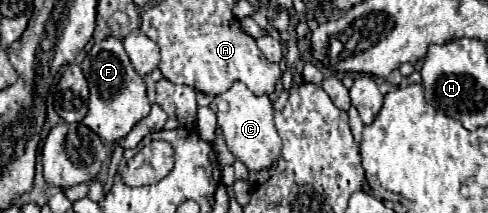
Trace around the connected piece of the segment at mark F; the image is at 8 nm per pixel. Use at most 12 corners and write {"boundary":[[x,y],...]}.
{"boundary":[[118,38],[82,62],[82,124],[122,140],[144,116],[146,84]]}

